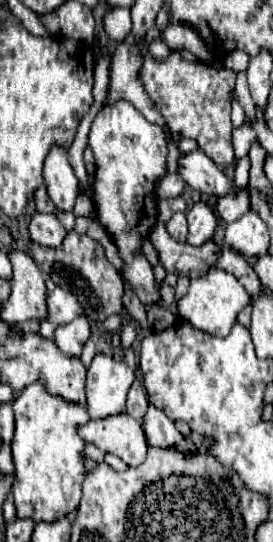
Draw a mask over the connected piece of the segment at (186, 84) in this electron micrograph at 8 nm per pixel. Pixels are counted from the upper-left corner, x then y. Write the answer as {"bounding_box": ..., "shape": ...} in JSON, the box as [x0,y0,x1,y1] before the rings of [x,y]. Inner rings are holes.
{"bounding_box":[139,52,237,168],"shape":[[[171,52],[165,60],[157,60],[147,54],[139,76],[145,92],[161,110],[171,132],[181,134],[183,138],[193,138],[219,168],[235,164],[231,146],[231,92],[235,88],[237,74],[233,70],[215,70],[205,64],[191,64],[181,58],[179,52]]]}

